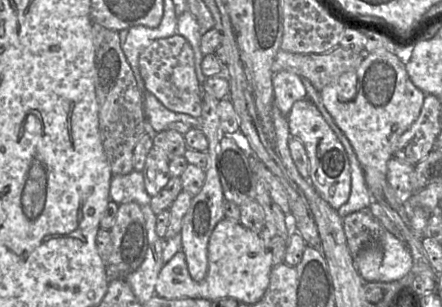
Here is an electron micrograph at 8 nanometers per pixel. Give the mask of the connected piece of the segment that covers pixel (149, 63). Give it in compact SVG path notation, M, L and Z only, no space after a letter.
M175 34L152 42L139 55L138 71L143 88L153 94L164 107L170 111L192 117L199 117L201 115L204 90L196 76L194 51L184 37Z

